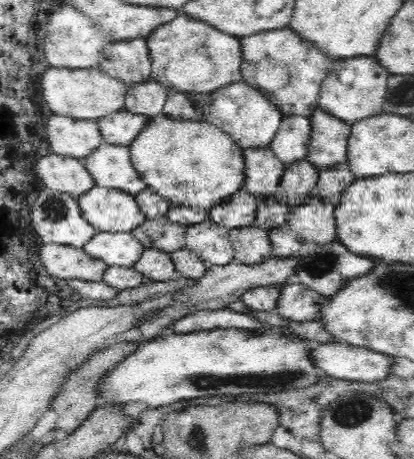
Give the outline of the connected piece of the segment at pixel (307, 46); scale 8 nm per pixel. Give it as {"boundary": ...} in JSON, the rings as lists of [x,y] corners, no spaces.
{"boundary":[[[283,27],[280,28],[280,31],[266,31],[266,33],[260,32],[256,33],[256,35],[244,37],[242,39],[242,53],[244,53],[242,75],[247,84],[251,86],[256,85],[254,69],[256,69],[256,65],[264,57],[272,57],[272,59],[279,60],[284,64],[289,73],[288,83],[280,91],[276,91],[276,93],[265,91],[263,95],[272,104],[280,108],[284,116],[304,115],[309,117],[312,115],[312,111],[319,106],[320,85],[322,85],[324,77],[328,75],[327,69],[324,69],[324,67],[328,67],[326,65],[328,57],[318,47],[314,47],[306,39],[298,37],[292,28]]]}

